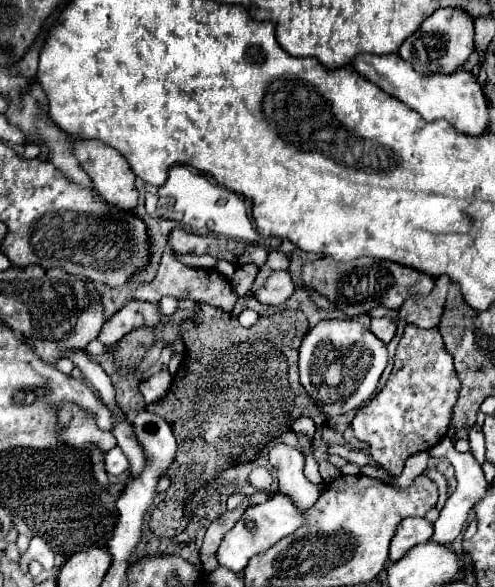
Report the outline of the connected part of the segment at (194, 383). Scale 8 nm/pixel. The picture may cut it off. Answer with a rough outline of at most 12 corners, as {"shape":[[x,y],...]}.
{"shape":[[197,304],[149,406],[179,442],[167,474],[221,474],[299,416],[309,324],[243,328]]}

